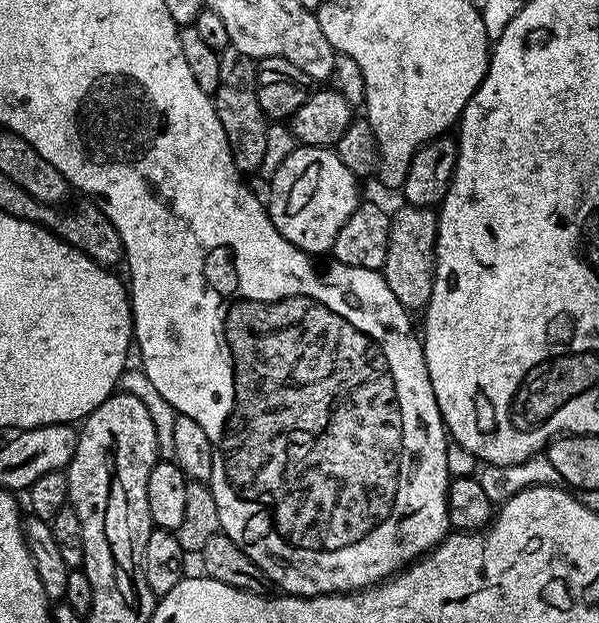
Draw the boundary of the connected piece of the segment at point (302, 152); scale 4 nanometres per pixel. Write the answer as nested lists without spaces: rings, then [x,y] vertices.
[[[295,145],[288,160],[284,160],[280,168],[276,168],[268,186],[268,209],[276,232],[280,232],[280,236],[284,236],[288,244],[311,256],[329,255],[333,251],[336,232],[344,228],[348,216],[352,216],[360,201],[359,179],[348,172],[344,164],[340,164],[333,149],[324,146]]]

